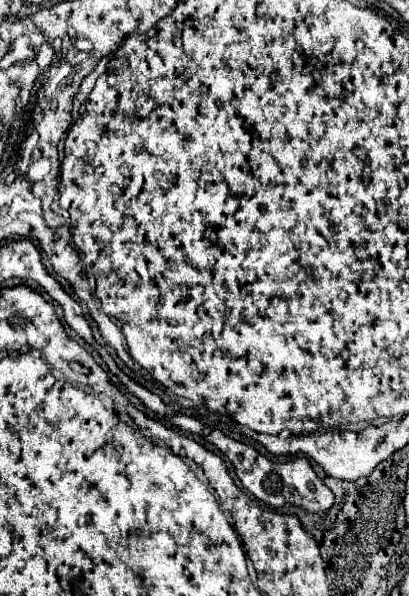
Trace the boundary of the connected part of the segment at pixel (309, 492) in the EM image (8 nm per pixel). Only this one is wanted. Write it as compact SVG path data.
M213 430L211 442L221 451L225 458L235 466L241 484L261 502L277 508L283 504L293 504L309 514L325 514L333 506L333 492L317 478L307 458L295 458L289 462L273 462L261 456L253 446L247 443L235 442L219 430Z

